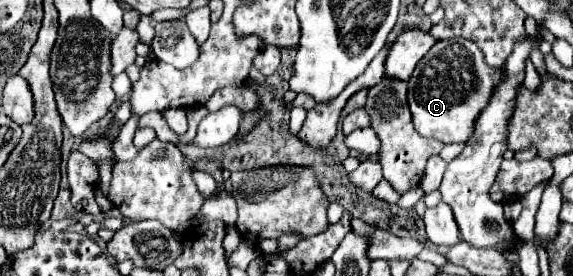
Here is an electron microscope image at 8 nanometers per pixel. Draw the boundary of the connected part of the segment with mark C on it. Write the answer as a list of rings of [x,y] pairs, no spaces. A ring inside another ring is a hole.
[[[464,37],[444,39],[438,41],[416,65],[410,81],[408,81],[408,105],[410,113],[414,117],[414,129],[422,137],[434,137],[442,143],[462,143],[470,137],[470,129],[474,129],[474,117],[486,107],[486,101],[490,99],[490,93],[494,91],[494,85],[502,81],[502,69],[490,69],[490,67],[478,67],[478,45]]]

